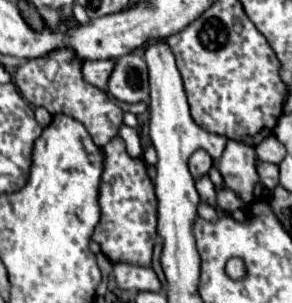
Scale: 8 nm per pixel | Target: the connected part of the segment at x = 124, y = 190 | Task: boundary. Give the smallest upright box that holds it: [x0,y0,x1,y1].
[92,136,156,266]

